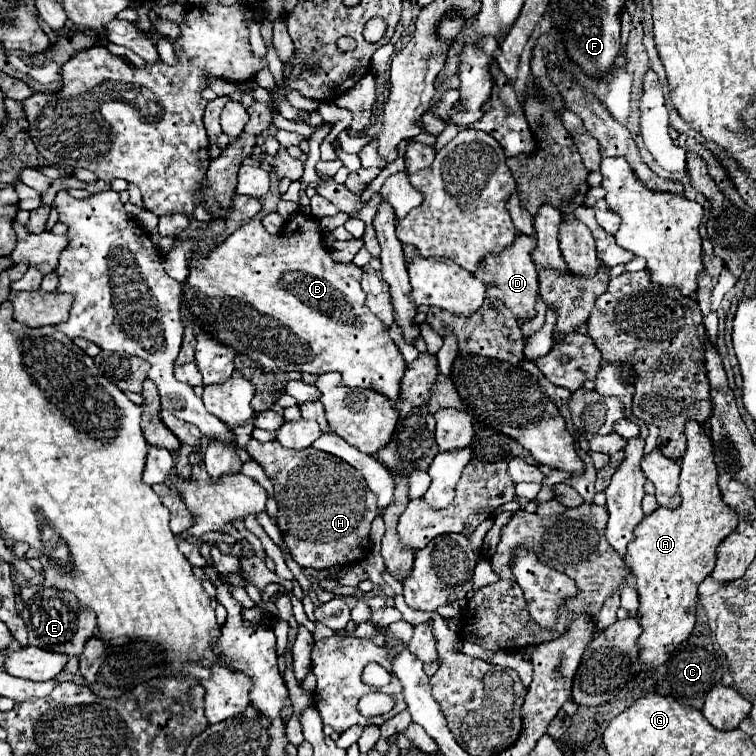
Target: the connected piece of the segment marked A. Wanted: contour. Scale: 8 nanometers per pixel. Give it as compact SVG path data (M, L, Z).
M688 422L686 438L688 438L688 446L682 456L682 504L680 508L676 510L656 508L650 516L644 516L644 520L634 530L636 538L628 544L628 552L626 552L626 562L628 562L632 576L636 578L636 592L640 600L640 606L636 610L636 620L642 626L642 634L636 642L638 660L642 666L646 666L646 670L652 670L664 664L670 652L690 636L694 622L696 622L694 608L696 608L696 598L698 598L698 586L714 570L718 544L738 524L736 512L722 502L722 494L718 490L718 470L714 464L712 442L708 434L704 432L704 426L700 426L698 422Z

